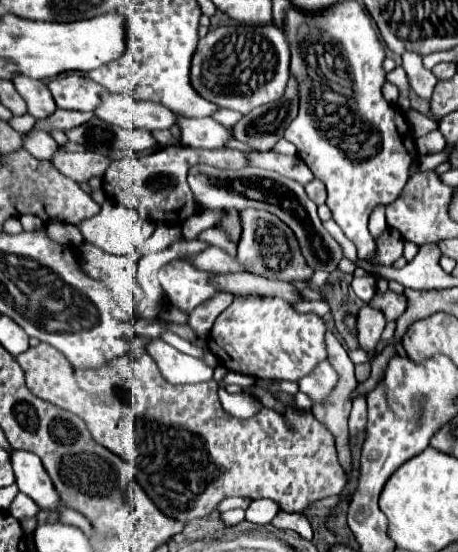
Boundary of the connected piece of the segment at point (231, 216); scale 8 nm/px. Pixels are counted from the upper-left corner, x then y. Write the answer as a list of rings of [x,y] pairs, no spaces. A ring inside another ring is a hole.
[[[230,210],[228,216],[226,216],[218,226],[222,226],[222,228],[232,236],[234,242],[238,242],[242,228],[240,228],[240,218],[238,218],[238,212],[236,212],[236,210]]]

